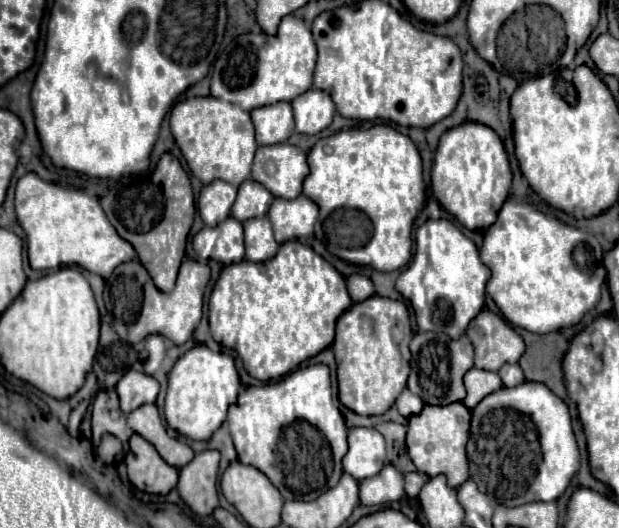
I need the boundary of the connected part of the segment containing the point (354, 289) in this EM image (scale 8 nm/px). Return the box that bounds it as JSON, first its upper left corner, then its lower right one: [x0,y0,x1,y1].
[346,273,374,303]

